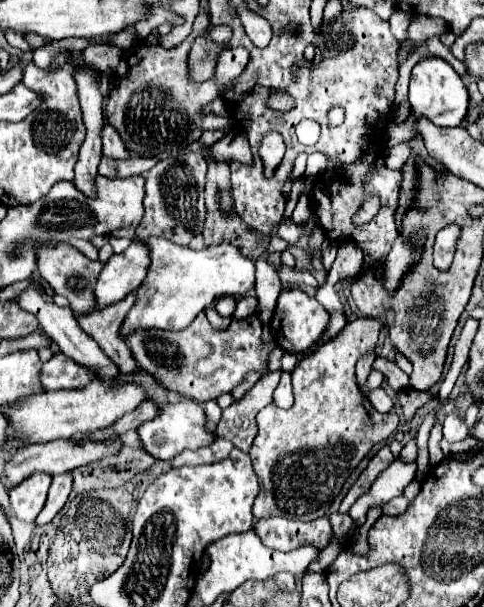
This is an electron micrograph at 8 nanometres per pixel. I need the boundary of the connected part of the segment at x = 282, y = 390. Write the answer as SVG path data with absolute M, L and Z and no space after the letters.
M282 371L282 381L274 391L274 405L278 405L280 409L288 409L294 403L294 395L292 395L292 383L290 383L290 373Z

